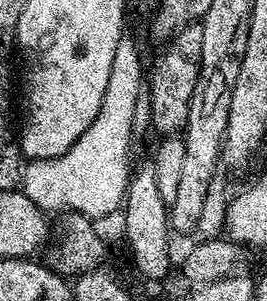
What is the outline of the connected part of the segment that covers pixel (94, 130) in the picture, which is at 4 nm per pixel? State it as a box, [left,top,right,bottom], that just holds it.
[21,36,145,220]

